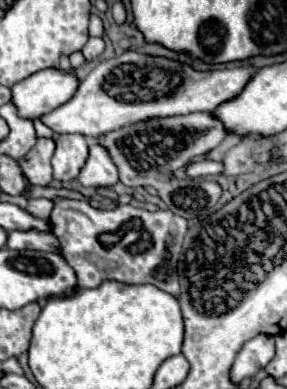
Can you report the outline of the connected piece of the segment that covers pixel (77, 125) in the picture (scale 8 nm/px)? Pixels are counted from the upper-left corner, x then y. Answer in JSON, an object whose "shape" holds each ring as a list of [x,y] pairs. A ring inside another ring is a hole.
{"shape":[[[125,51],[117,57],[101,61],[81,81],[71,101],[39,117],[39,121],[55,133],[79,133],[85,137],[99,137],[113,129],[121,129],[121,125],[145,121],[149,117],[173,117],[195,111],[213,111],[221,103],[237,97],[257,71],[259,69],[253,65],[219,71],[197,71],[189,65],[165,57]],[[175,75],[181,79],[179,85],[175,85]],[[95,93],[105,93],[105,99],[97,97]]]}

